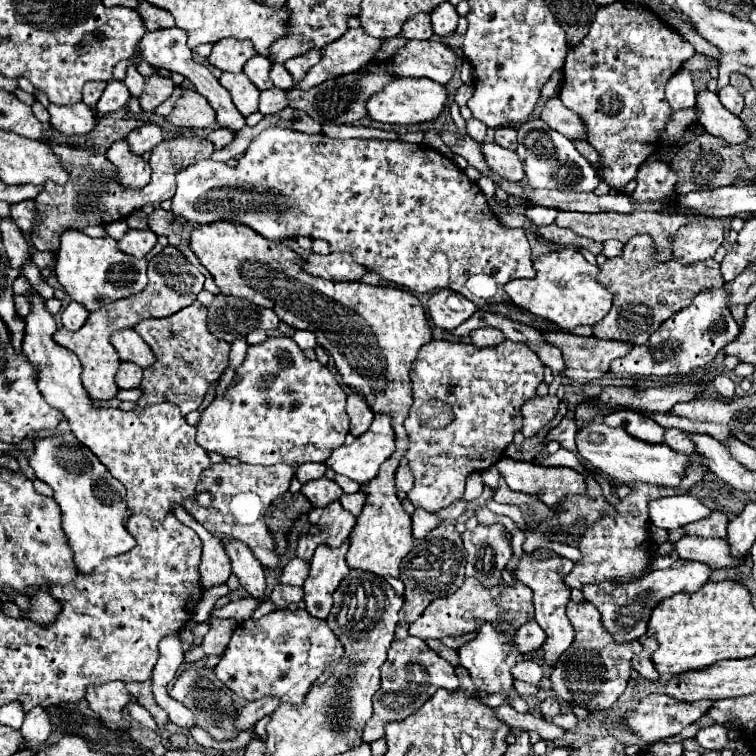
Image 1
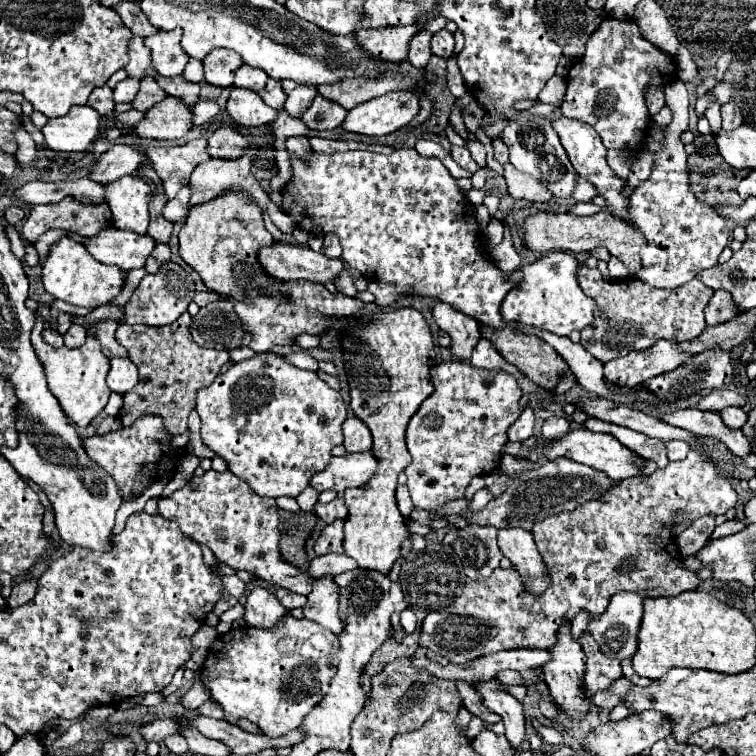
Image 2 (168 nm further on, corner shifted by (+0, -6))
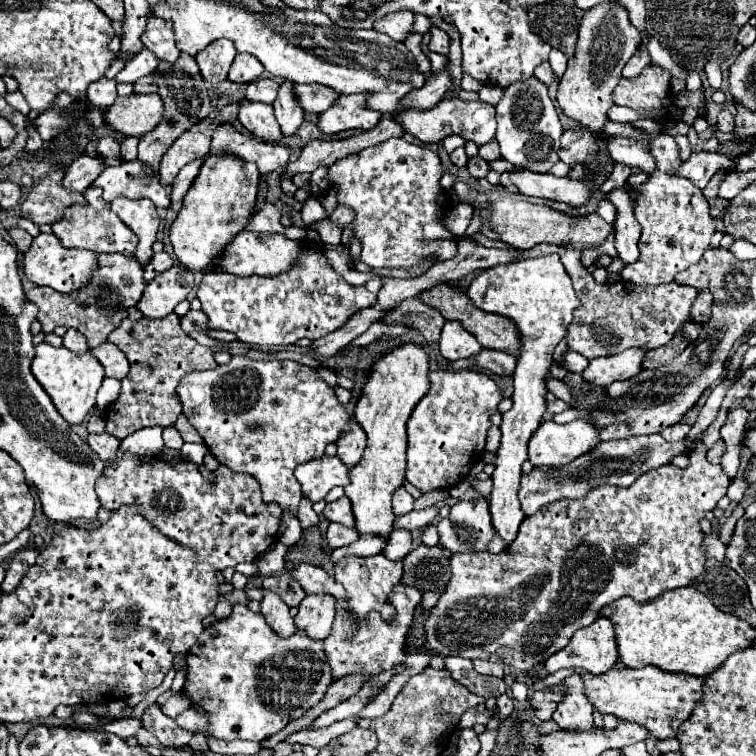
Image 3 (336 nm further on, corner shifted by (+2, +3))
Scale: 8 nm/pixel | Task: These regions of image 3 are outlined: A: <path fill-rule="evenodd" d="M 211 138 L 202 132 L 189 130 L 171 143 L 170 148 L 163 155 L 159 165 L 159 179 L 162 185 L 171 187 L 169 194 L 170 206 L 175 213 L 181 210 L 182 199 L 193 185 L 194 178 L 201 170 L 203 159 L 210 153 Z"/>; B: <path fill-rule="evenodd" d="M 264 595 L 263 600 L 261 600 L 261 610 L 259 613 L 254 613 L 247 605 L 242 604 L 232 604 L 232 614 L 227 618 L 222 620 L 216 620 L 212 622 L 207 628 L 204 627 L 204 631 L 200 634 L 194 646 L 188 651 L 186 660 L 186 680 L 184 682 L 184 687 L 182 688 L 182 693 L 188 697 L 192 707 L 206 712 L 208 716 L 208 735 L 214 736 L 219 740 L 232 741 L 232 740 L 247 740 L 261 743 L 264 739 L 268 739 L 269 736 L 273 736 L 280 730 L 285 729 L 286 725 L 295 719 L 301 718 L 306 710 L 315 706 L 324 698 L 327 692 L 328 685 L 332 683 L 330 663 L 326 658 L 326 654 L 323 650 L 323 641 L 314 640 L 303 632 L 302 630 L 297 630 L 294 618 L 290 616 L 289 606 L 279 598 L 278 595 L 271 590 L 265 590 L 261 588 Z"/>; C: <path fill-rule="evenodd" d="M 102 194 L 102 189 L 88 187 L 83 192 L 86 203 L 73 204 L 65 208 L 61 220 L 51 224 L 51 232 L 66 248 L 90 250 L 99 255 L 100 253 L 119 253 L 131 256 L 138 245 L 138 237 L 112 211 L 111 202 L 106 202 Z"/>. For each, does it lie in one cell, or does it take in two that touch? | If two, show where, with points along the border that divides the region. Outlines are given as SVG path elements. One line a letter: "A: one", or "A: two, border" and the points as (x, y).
A: two, border (202, 159), (197, 157), (188, 162), (173, 177), (171, 186)
B: two, border (259, 613), (267, 625), (282, 637), (290, 636), (297, 631)
C: one

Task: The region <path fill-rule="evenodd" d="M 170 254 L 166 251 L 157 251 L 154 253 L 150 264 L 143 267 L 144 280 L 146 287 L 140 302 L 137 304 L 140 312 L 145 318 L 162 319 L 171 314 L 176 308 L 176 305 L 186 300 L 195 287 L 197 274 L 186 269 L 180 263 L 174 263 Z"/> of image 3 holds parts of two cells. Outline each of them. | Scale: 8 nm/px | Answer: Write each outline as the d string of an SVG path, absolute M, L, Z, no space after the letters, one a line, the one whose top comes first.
M157 251L154 253L150 264L143 267L144 270L144 280L146 283L154 281L154 278L158 276L161 272L166 272L170 270L171 266L174 266L174 260L172 260L170 254L166 251Z
M175 263L170 270L159 273L153 282L146 283L137 308L145 318L165 318L178 303L188 298L195 287L196 278L197 274Z

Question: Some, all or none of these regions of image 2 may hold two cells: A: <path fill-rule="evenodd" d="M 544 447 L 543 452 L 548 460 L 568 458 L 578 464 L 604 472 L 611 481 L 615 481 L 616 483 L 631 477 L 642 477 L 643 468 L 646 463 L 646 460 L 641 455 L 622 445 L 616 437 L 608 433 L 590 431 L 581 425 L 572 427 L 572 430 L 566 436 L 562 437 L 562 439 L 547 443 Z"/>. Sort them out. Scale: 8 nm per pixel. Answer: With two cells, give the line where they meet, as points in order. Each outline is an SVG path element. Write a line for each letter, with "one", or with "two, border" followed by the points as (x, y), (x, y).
A: one

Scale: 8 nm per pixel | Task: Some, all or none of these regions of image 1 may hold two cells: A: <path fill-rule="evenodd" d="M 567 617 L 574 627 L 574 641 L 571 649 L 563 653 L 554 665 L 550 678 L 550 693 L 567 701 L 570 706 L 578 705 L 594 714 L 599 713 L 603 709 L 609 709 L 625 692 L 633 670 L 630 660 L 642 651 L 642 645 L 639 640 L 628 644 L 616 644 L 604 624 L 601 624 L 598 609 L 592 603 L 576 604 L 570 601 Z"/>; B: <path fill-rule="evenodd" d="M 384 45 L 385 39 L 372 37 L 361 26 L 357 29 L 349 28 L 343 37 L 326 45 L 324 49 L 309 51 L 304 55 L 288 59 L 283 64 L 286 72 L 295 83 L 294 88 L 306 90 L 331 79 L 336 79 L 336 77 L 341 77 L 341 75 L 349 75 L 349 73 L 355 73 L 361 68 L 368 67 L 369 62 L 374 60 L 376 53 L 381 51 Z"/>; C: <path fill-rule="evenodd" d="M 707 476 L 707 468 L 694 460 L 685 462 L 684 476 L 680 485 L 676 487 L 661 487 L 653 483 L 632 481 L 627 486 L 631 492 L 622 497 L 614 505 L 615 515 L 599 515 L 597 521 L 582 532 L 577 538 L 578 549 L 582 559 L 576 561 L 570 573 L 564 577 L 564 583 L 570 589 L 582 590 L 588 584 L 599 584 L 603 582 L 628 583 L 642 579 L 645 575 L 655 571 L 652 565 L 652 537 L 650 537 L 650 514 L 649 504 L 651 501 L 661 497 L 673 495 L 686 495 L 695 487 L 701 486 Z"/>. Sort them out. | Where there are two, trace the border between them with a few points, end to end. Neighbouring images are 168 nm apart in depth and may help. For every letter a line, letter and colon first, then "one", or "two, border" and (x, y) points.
A: one
B: two, border (321, 50), (319, 59), (303, 78), (295, 84)
C: one

